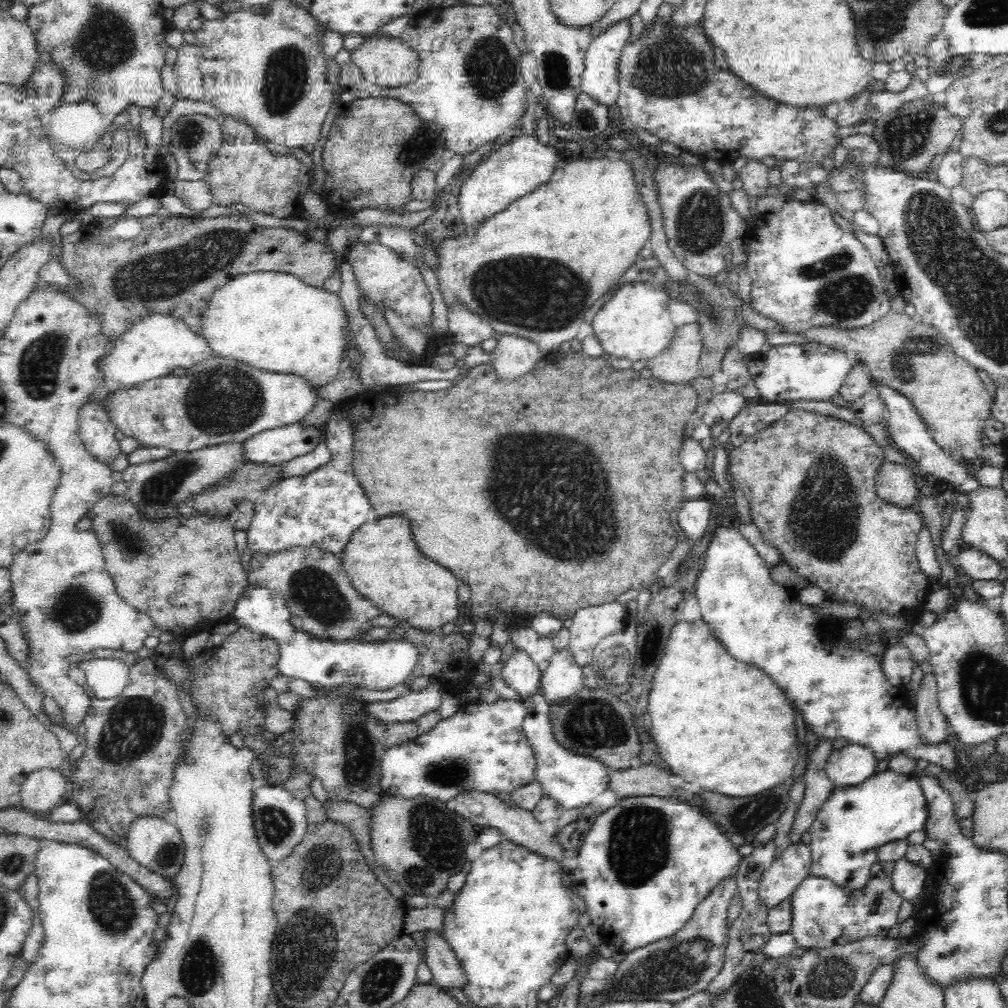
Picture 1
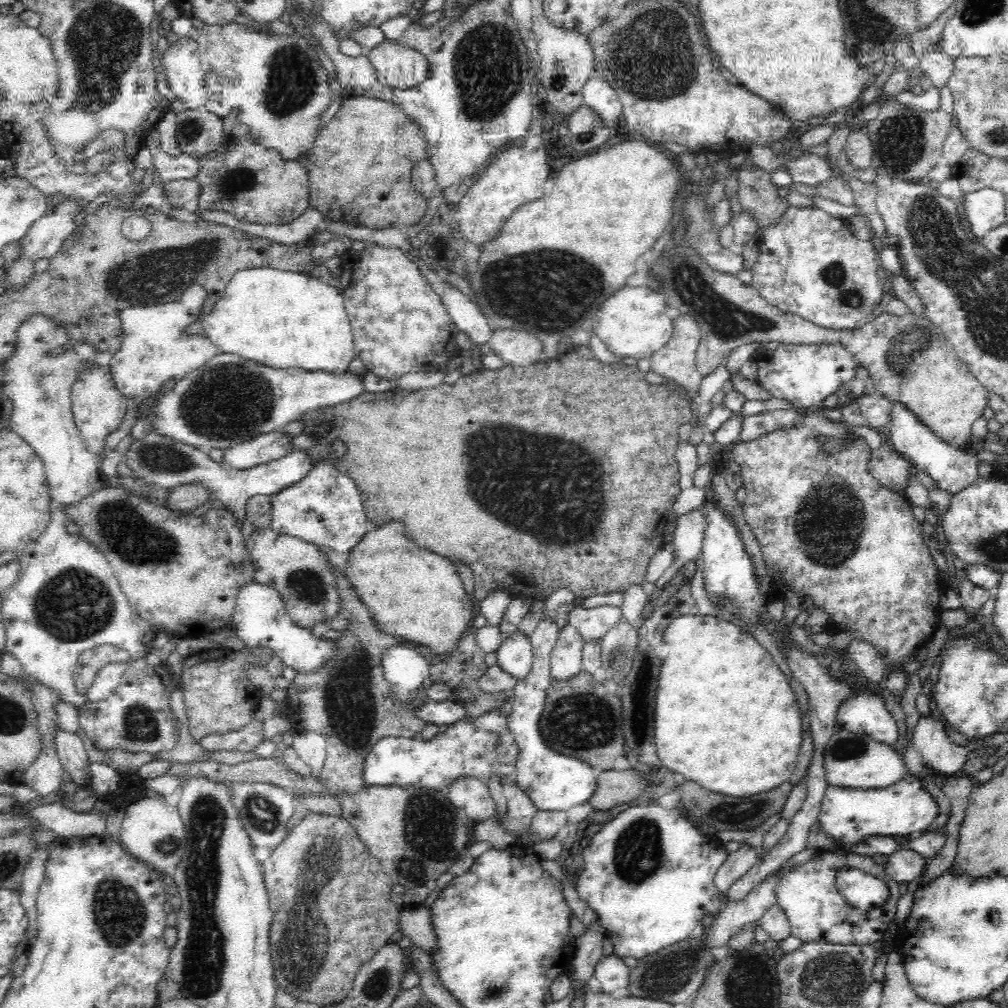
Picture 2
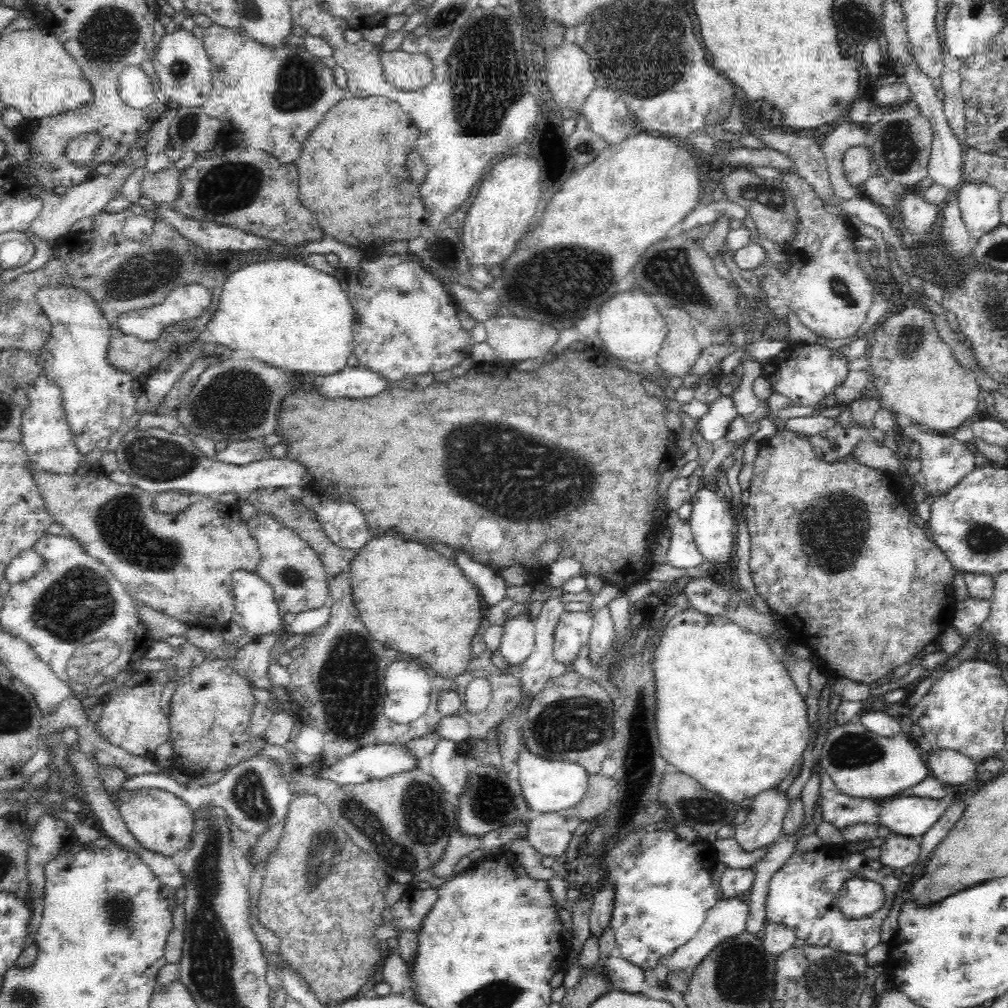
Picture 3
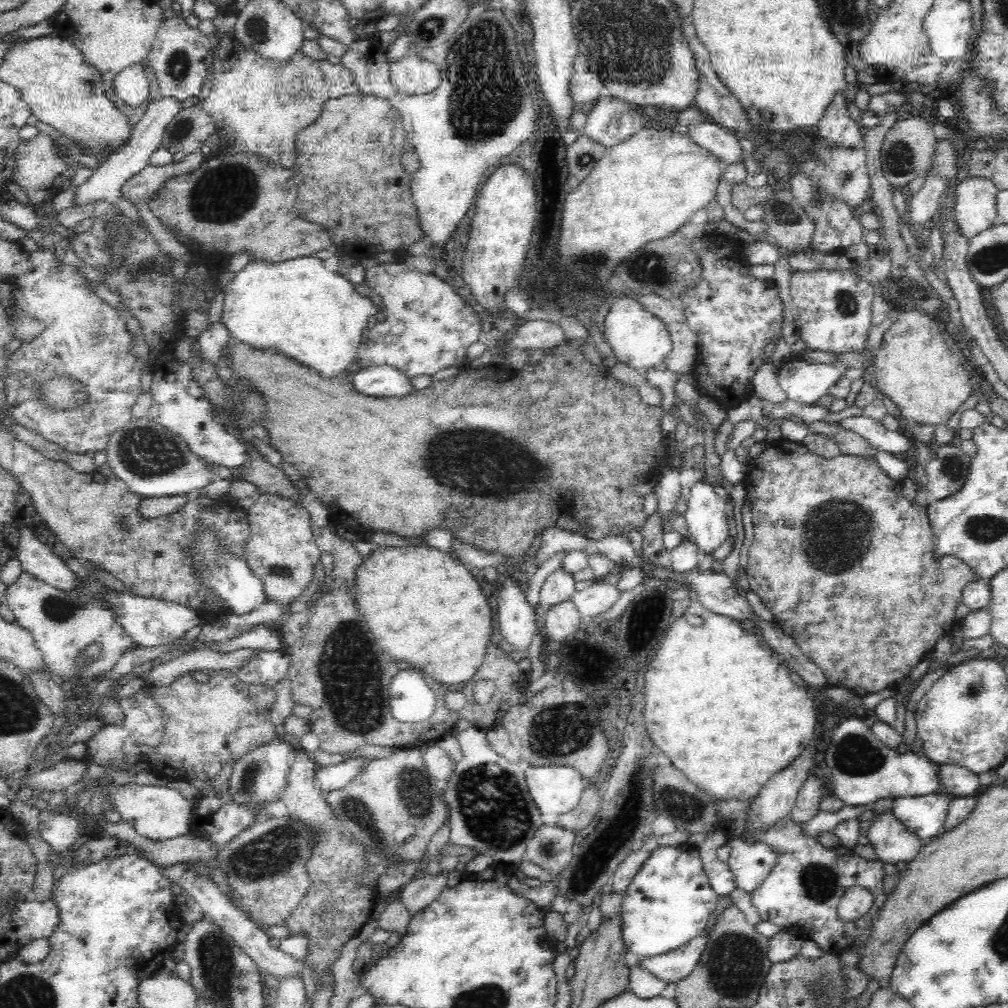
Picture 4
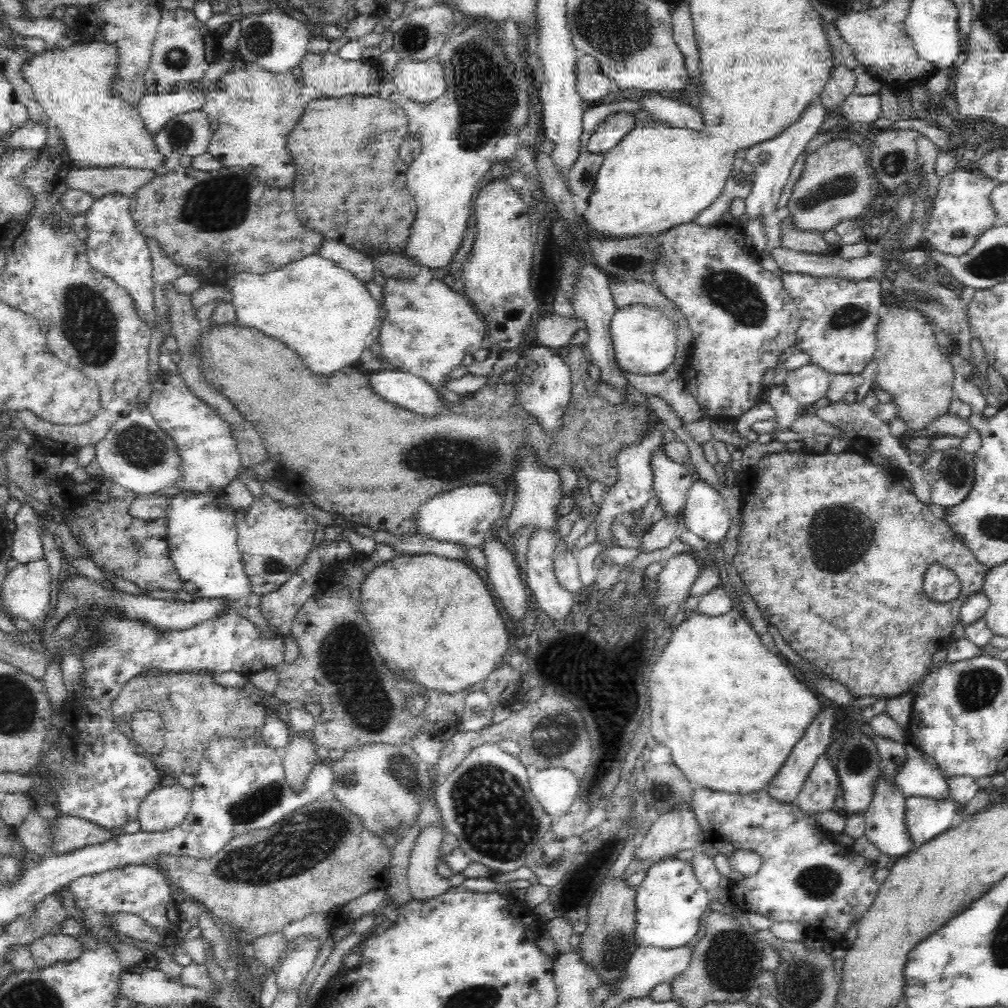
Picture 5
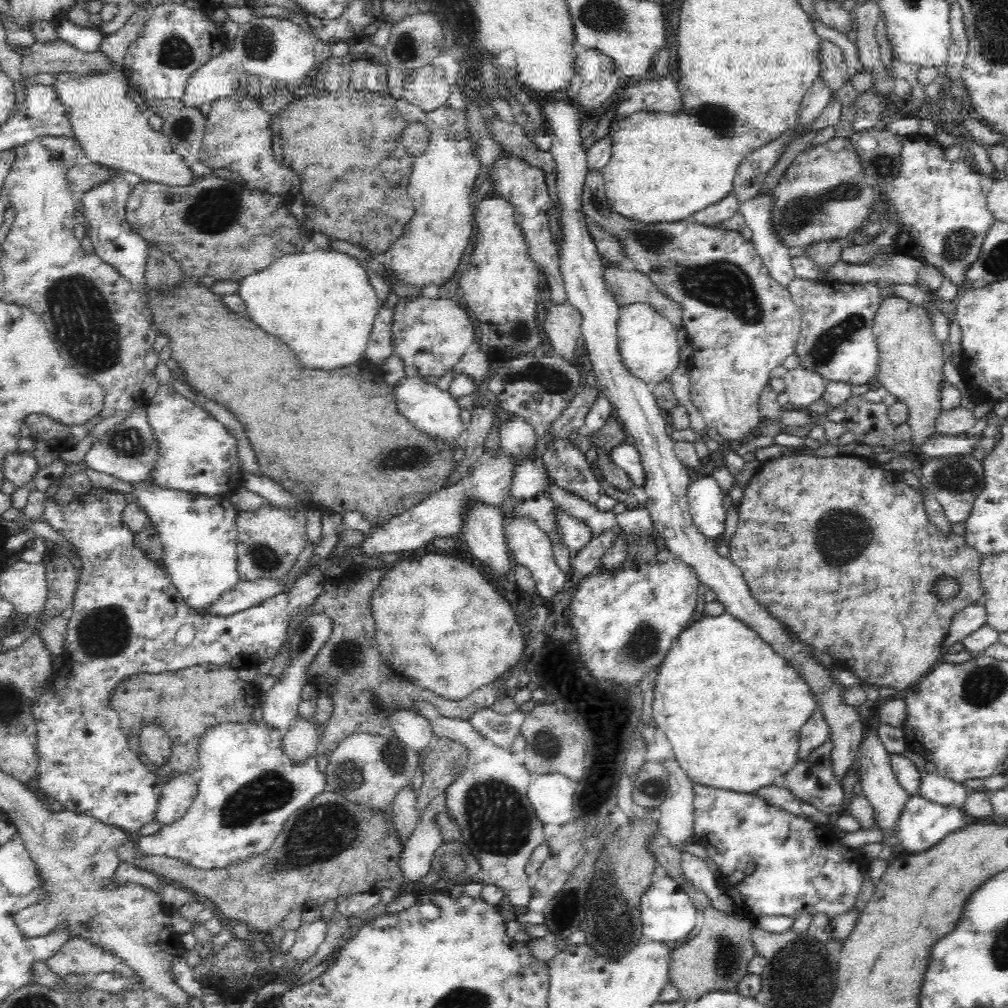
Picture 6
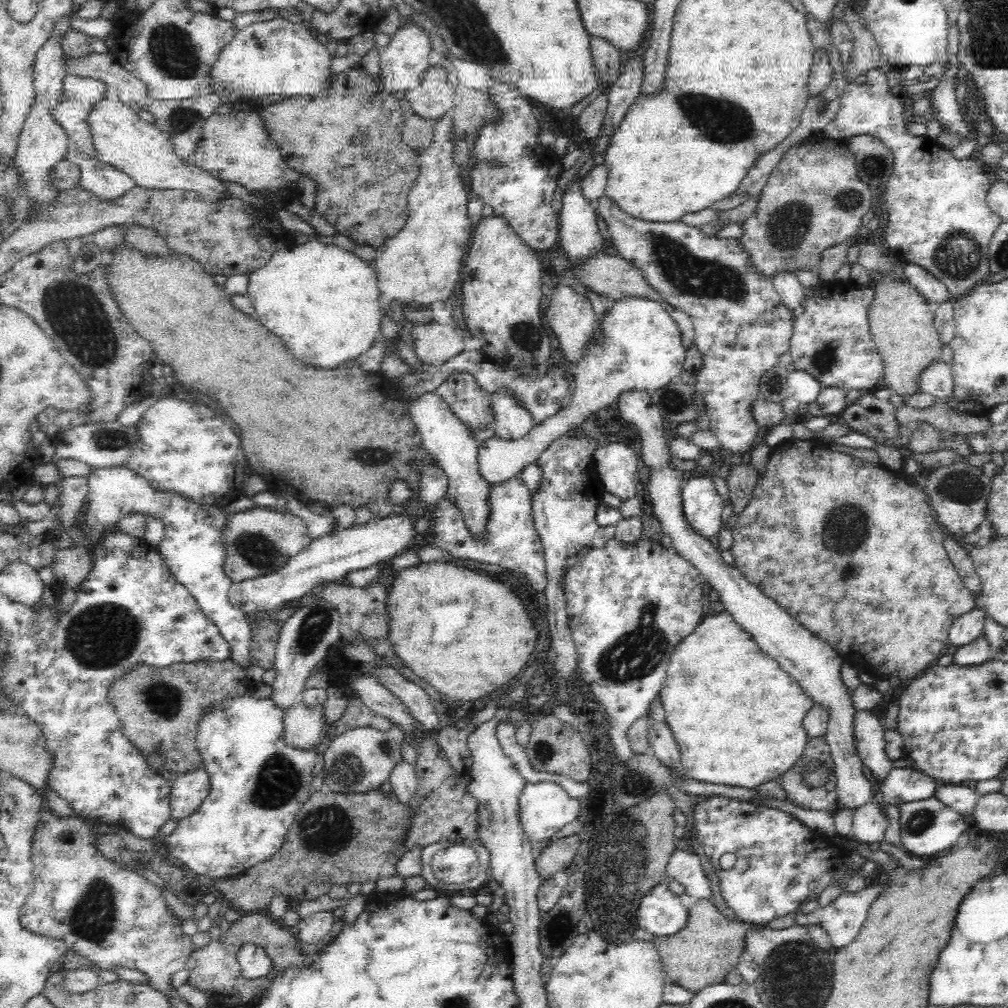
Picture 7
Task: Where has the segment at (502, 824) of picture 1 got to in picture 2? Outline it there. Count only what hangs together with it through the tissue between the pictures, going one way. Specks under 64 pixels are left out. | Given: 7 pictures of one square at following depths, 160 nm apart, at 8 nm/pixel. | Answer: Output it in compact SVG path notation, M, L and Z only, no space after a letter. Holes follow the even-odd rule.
M464 775L448 784L448 797L456 808L462 808L465 819L474 823L476 818L486 818L496 813L496 804L478 777Z

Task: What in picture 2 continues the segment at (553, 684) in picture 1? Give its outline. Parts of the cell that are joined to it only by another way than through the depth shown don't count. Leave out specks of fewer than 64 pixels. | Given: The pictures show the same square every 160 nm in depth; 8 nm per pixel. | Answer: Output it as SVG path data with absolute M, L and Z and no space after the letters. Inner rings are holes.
M574 623L560 628L556 644L551 652L552 678L567 679L583 670L582 652L584 639Z

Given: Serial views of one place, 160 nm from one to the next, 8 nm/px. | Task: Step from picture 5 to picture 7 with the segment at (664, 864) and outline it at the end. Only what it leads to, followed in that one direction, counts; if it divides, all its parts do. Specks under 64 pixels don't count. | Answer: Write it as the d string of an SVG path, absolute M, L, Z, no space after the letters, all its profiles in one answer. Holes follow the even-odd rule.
M662 881L641 898L636 924L656 936L670 936L684 926L687 916L687 908L680 902L680 897Z

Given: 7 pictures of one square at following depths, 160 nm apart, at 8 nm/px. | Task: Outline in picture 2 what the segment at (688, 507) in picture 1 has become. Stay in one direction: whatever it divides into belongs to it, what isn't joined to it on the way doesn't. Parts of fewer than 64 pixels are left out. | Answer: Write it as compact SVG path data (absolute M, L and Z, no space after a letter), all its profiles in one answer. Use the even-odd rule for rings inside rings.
M701 509L688 512L680 516L676 523L676 530L672 538L672 564L666 568L658 580L658 586L664 586L668 580L677 575L678 570L686 564L696 564L698 566L698 576L702 574L701 542L704 536L704 517Z

